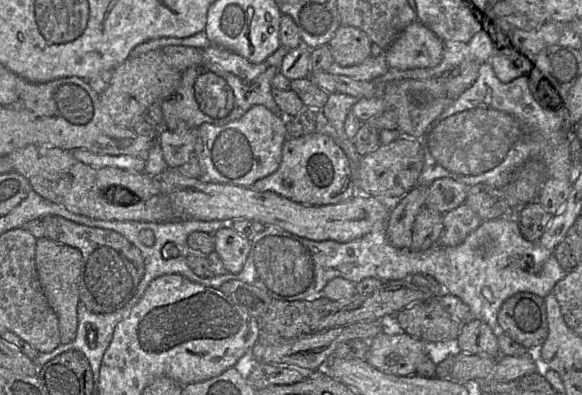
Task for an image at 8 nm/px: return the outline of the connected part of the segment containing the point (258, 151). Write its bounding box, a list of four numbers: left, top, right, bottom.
[194,107,287,187]

